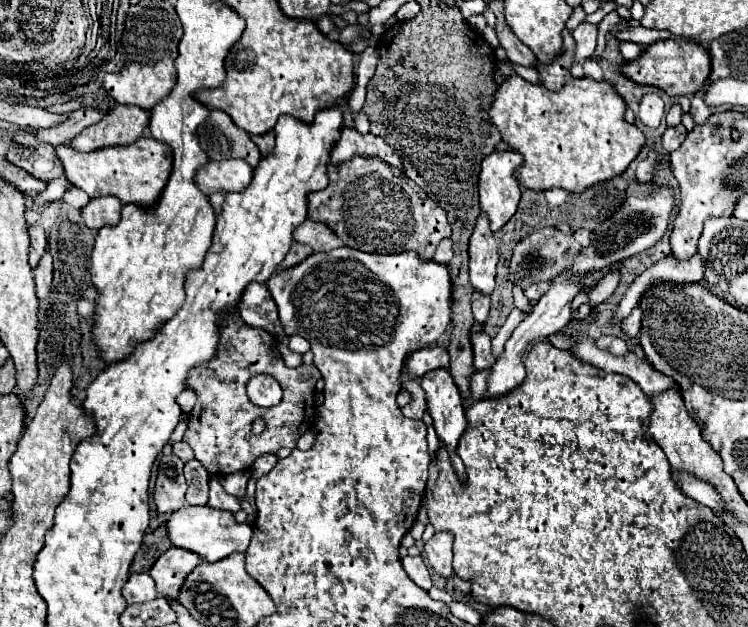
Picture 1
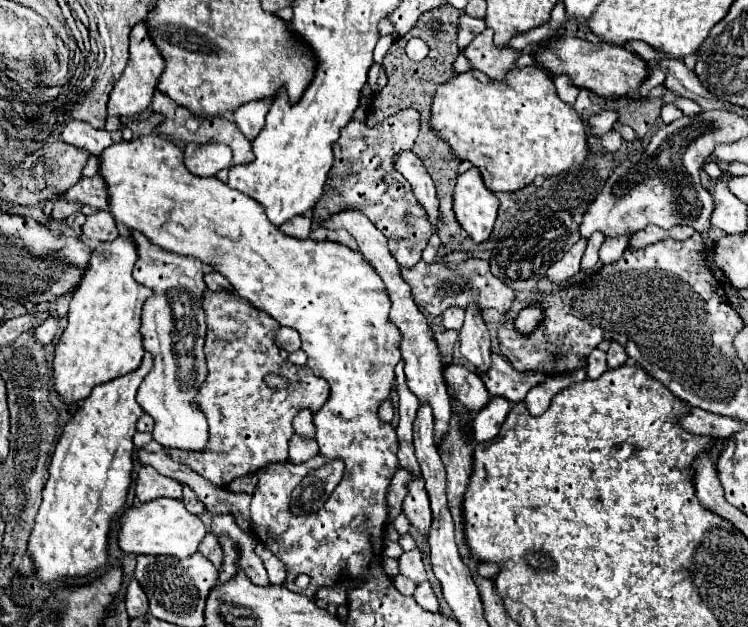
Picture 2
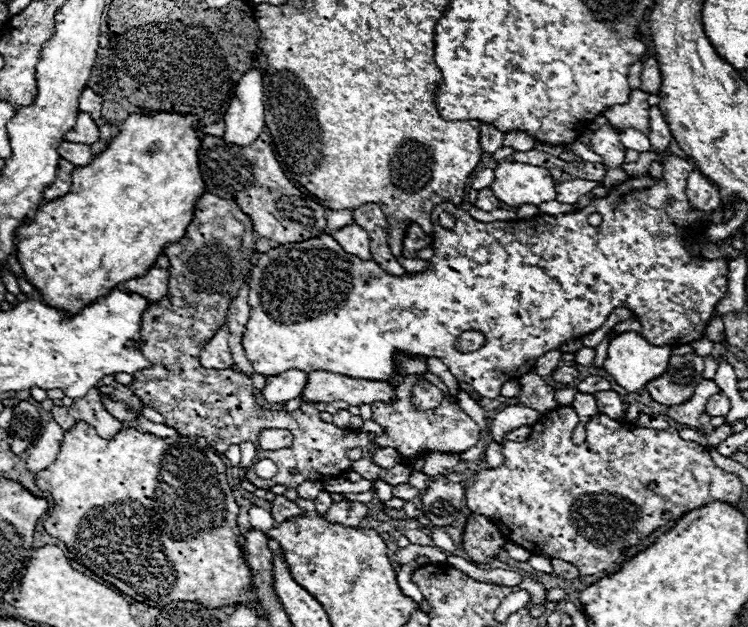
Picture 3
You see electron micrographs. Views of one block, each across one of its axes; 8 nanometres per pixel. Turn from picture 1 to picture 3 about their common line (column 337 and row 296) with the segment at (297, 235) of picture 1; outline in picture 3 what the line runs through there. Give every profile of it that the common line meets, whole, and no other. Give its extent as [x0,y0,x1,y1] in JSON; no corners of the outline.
[226,282,252,374]

